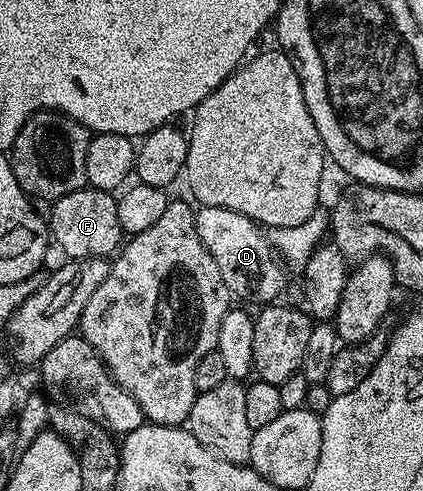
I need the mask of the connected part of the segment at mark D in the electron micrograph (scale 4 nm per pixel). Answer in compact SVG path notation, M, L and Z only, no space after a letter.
M199 206L195 210L195 227L197 236L201 236L201 244L205 244L217 268L221 268L221 276L232 296L258 304L271 304L278 299L275 297L287 286L288 271L259 223L229 208Z

